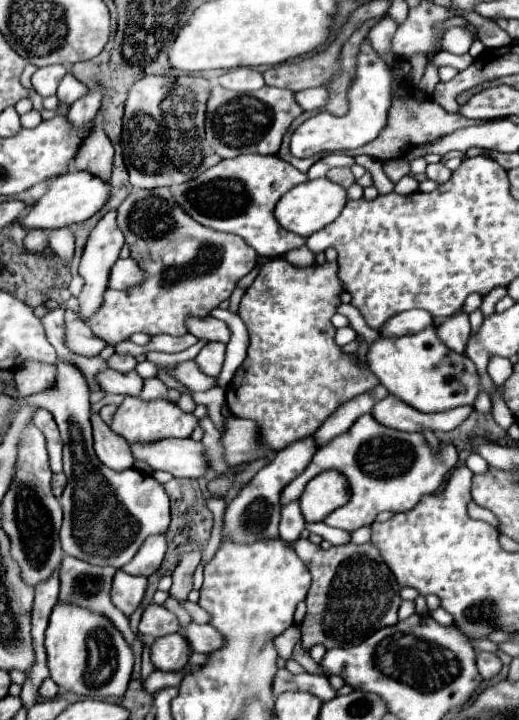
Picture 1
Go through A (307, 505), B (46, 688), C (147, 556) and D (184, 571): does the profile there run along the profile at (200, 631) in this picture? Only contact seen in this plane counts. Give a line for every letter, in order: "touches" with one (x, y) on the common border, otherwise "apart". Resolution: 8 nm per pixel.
A: apart
B: apart
C: apart
D: apart

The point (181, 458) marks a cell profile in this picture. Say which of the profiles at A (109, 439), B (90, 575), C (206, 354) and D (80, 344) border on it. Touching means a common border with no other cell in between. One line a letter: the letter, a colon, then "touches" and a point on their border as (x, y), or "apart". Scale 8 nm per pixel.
A: touches (131, 452)
B: apart
C: apart
D: apart

